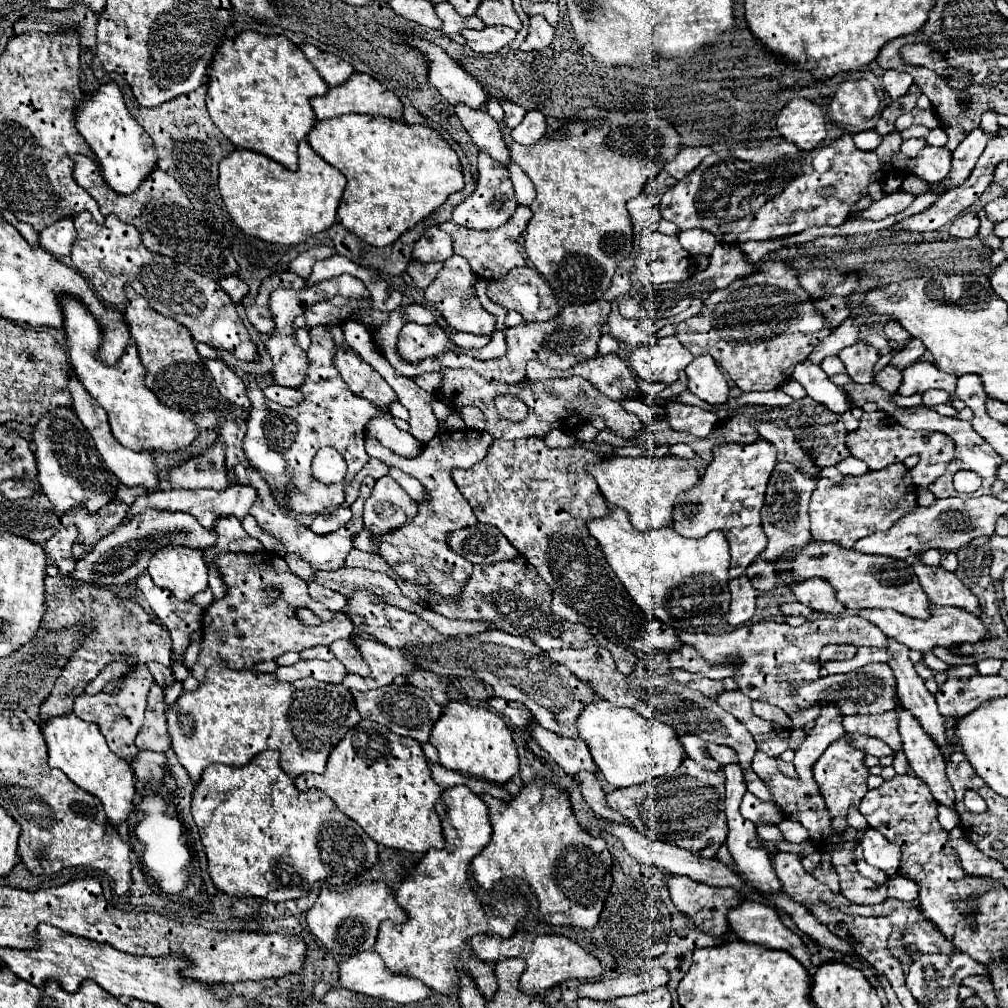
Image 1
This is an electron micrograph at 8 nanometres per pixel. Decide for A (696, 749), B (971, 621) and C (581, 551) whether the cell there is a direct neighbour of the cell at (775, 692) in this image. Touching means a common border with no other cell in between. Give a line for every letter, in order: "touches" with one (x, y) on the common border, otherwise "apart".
A: apart
B: touches (873, 623)
C: touches (679, 639)

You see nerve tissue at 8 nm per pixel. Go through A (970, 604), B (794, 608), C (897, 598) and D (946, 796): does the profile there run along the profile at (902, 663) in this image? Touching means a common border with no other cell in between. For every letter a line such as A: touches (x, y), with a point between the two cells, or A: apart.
A: apart
B: apart
C: apart
D: touches (923, 728)

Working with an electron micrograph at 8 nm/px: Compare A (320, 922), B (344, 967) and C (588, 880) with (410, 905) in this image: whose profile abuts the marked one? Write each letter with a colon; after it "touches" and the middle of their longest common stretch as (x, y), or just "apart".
A: touches (391, 922)
B: touches (401, 973)
C: touches (491, 830)

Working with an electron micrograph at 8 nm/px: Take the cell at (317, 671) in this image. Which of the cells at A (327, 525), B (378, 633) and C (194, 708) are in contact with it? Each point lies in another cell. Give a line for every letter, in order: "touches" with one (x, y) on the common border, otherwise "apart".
A: apart
B: apart
C: touches (304, 678)

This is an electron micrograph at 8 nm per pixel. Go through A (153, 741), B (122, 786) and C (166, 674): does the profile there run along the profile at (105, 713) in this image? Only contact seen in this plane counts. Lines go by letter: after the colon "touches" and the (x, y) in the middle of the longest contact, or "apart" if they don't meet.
A: touches (143, 718)
B: touches (103, 736)
C: touches (151, 673)

